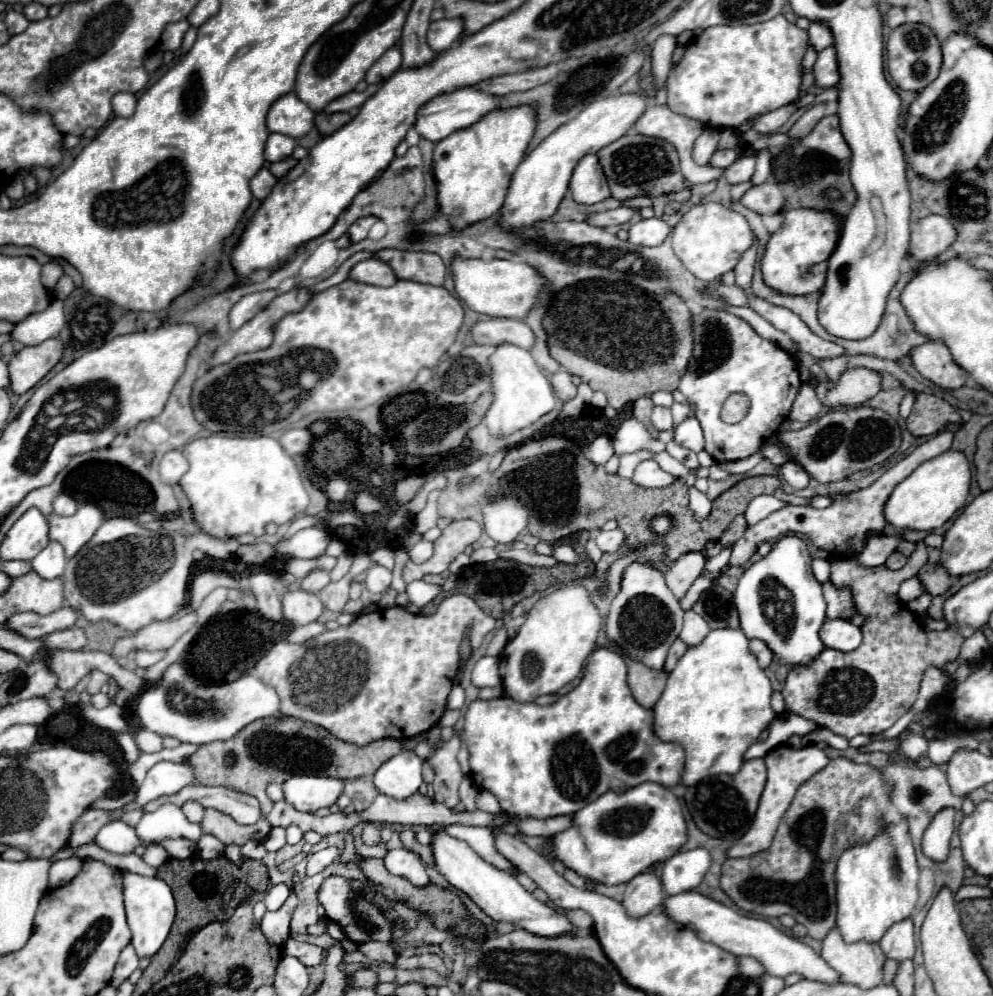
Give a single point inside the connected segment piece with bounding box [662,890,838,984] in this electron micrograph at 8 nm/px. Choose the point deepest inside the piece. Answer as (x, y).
(740, 935)

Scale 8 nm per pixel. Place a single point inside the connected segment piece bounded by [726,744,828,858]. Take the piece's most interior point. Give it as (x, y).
(787, 768)

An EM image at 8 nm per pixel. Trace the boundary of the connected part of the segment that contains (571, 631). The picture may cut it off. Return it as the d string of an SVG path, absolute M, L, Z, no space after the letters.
M566 586L542 596L530 610L520 632L500 654L502 688L514 702L534 702L538 696L554 694L574 680L588 654L596 648L602 618L582 586Z

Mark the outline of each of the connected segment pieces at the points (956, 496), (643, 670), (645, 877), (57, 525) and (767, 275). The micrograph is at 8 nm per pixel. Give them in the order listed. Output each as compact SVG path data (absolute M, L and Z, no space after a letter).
M948 450L920 464L904 482L900 482L884 504L884 518L896 532L930 532L948 522L966 502L970 490L970 464L962 452Z
M624 658L628 666L628 686L634 700L644 708L654 708L666 688L666 672L652 670L638 660Z
M642 872L626 884L622 906L630 918L642 918L656 910L664 898L666 892L660 878L656 878L652 872Z
M82 504L72 516L50 516L50 540L60 542L68 558L72 558L102 524L104 514L94 504Z
M798 208L784 214L784 224L770 236L762 258L764 282L782 294L810 294L824 288L826 260L838 244L842 222L832 210Z

